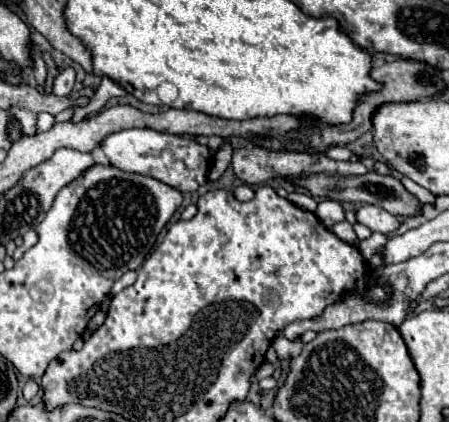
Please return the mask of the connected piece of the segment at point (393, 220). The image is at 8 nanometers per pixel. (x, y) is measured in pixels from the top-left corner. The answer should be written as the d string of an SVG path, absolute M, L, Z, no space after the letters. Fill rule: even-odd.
M363 205L361 209L355 211L355 217L357 217L357 223L369 227L371 231L379 231L383 235L395 233L401 225L401 221L395 215L391 215L389 211L377 205Z

